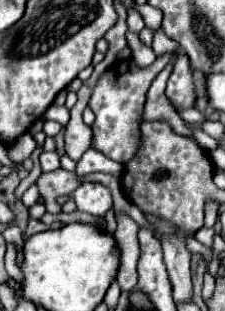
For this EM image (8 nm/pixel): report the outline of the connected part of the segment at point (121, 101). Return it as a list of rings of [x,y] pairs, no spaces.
[[[173,53],[164,54],[150,65],[150,68],[138,68],[134,60],[125,59],[114,63],[114,66],[106,69],[102,78],[98,80],[98,86],[92,92],[90,98],[90,108],[96,114],[96,122],[92,126],[94,130],[94,140],[92,146],[106,154],[108,158],[116,162],[128,162],[134,152],[138,150],[138,126],[140,126],[140,116],[146,100],[146,90],[150,82],[156,78],[161,70],[172,59]]]

